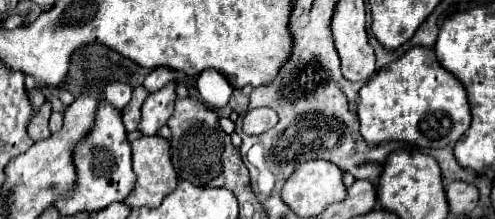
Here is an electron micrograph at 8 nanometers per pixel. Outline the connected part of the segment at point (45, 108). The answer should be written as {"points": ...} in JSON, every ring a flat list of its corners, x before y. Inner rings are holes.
{"points":[[46,100,40,110,34,110,32,112,32,118,28,120,28,134,34,142,38,140,44,140,50,136,50,130,48,130,48,118,50,118,50,112,52,112,52,104]]}

